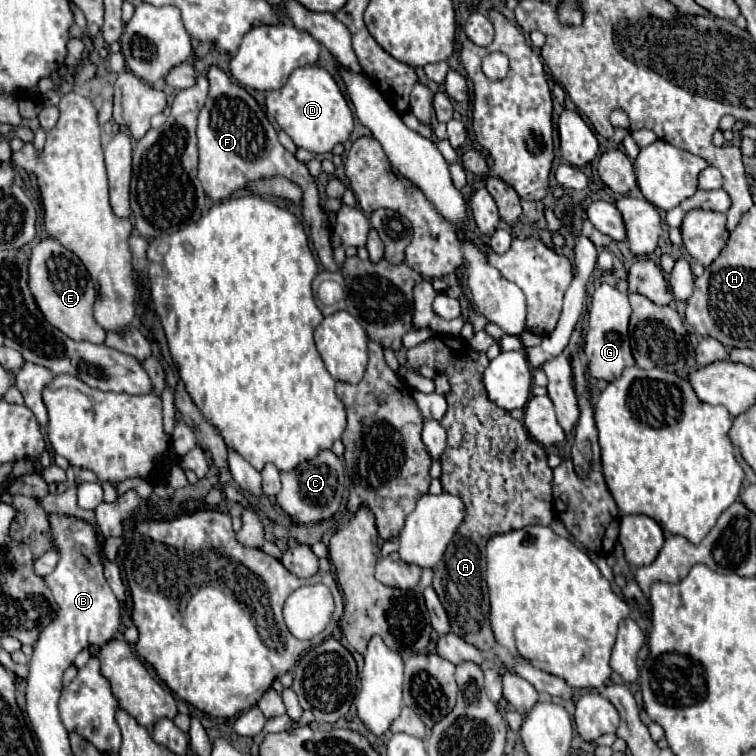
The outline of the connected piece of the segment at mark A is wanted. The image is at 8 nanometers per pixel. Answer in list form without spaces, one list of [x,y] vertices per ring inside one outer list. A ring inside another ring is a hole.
[[[432,336],[424,340],[422,344],[410,348],[406,352],[406,360],[412,368],[420,366],[432,366],[440,374],[446,374],[450,382],[450,392],[446,394],[448,402],[448,412],[440,420],[440,424],[446,428],[446,450],[440,458],[442,462],[442,490],[446,494],[458,496],[464,506],[466,506],[466,516],[456,534],[452,536],[444,558],[438,562],[434,568],[434,582],[432,588],[436,590],[442,606],[448,612],[452,632],[466,640],[468,644],[476,646],[478,650],[492,650],[496,640],[492,636],[492,628],[488,622],[488,610],[490,604],[484,600],[486,596],[486,542],[490,534],[496,532],[508,532],[516,530],[528,524],[540,524],[548,526],[554,520],[554,510],[552,510],[552,468],[548,466],[546,452],[538,442],[534,442],[524,428],[520,420],[514,420],[506,410],[500,410],[494,406],[488,396],[486,388],[482,386],[482,372],[488,366],[488,358],[484,352],[472,350],[464,340],[460,338],[448,338],[448,336]]]

